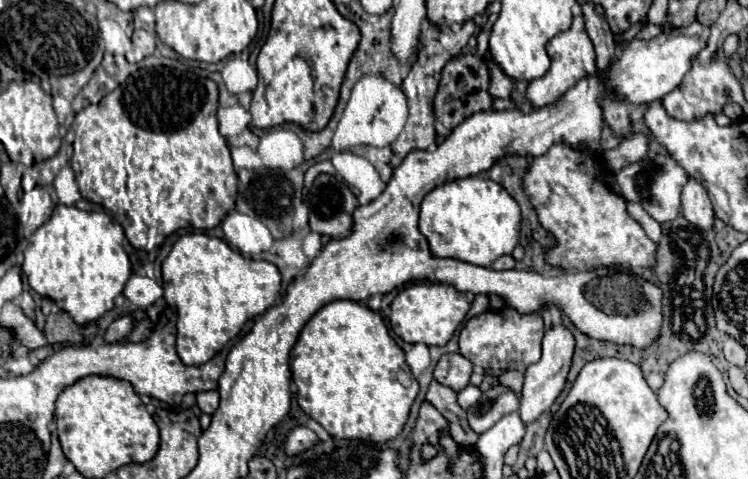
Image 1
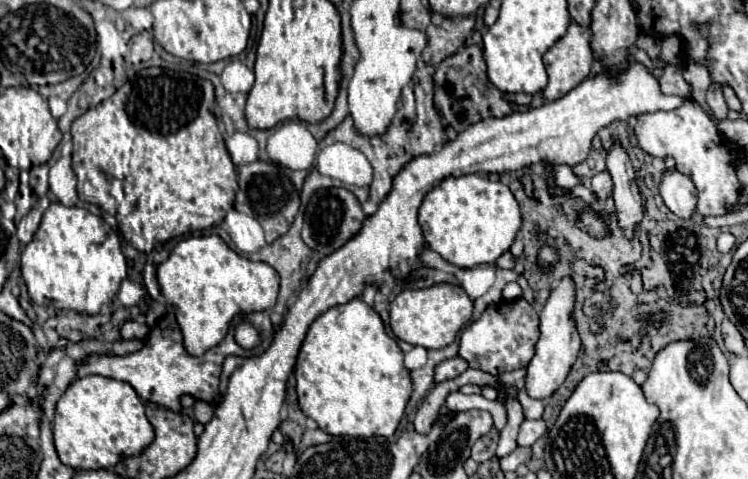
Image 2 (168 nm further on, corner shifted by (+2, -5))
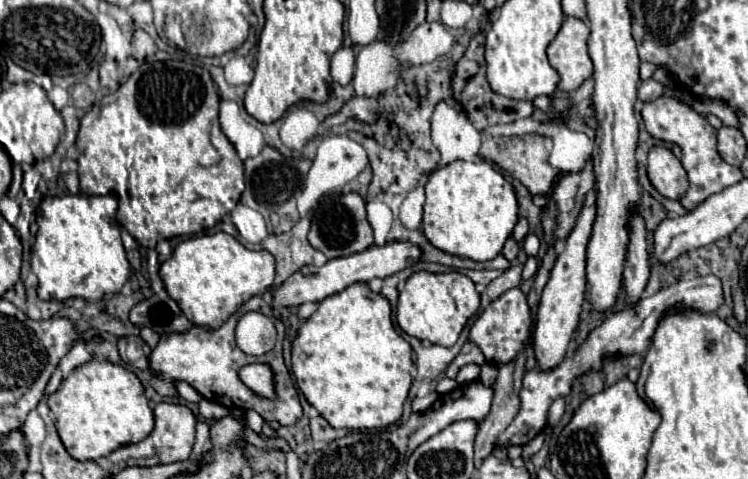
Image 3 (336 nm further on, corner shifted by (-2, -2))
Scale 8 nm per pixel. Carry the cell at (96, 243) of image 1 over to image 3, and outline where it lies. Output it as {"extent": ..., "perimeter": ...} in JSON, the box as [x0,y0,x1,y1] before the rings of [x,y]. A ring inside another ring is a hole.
{"extent":[32,195,131,301],"perimeter":[[[71,195],[64,197],[46,197],[36,210],[36,243],[32,247],[32,271],[38,277],[38,297],[44,301],[56,299],[84,299],[100,301],[104,295],[114,295],[122,289],[131,274],[131,266],[126,259],[126,251],[120,239],[120,225],[116,219],[116,199],[112,195],[94,197],[94,195]]]}

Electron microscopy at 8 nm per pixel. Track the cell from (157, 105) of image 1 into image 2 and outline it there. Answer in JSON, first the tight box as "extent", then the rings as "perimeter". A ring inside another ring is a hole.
{"extent":[72,68,238,252],"perimeter":[[[146,68],[142,70],[134,80],[120,86],[110,98],[102,100],[98,106],[90,108],[86,114],[76,118],[72,122],[72,140],[74,140],[74,152],[72,152],[72,170],[78,178],[78,196],[82,202],[94,204],[102,208],[104,212],[112,214],[118,220],[122,238],[134,246],[140,252],[152,252],[158,242],[168,242],[176,236],[182,236],[192,230],[208,230],[214,224],[220,224],[228,210],[234,204],[234,196],[238,192],[238,176],[236,168],[232,164],[232,158],[224,146],[222,132],[218,128],[218,120],[214,116],[214,86],[210,80],[204,80],[200,76],[194,76],[190,72],[176,72],[176,70],[164,70],[164,68]]]}

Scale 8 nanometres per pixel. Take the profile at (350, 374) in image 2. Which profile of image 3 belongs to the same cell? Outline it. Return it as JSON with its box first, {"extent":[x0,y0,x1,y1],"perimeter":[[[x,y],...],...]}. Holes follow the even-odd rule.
{"extent":[292,283,412,429],"perimeter":[[[354,283],[348,289],[326,297],[318,309],[312,313],[310,319],[306,319],[302,323],[302,327],[298,329],[298,337],[292,343],[292,373],[296,375],[296,385],[302,391],[302,395],[306,397],[306,401],[318,409],[318,413],[334,427],[334,429],[386,429],[390,425],[394,425],[400,417],[402,417],[402,405],[408,397],[408,391],[412,387],[412,347],[408,345],[408,341],[404,337],[400,337],[392,325],[392,311],[390,311],[390,303],[388,299],[384,299],[380,293],[372,293],[368,289],[366,283]]]}

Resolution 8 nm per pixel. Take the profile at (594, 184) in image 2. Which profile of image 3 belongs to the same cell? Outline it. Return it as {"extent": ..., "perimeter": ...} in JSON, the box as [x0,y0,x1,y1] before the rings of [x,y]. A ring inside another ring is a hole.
{"extent":[532,189,596,371],"perimeter":[[[590,189],[586,193],[586,201],[576,221],[576,227],[572,229],[568,239],[560,245],[558,259],[542,291],[542,299],[540,299],[538,315],[536,315],[534,343],[532,343],[538,367],[542,367],[542,371],[550,371],[550,367],[558,367],[558,363],[562,363],[562,359],[566,357],[568,345],[572,341],[572,335],[578,329],[580,311],[582,311],[582,295],[586,291],[586,245],[592,235],[594,219],[596,219],[596,195],[594,195],[594,189]]]}

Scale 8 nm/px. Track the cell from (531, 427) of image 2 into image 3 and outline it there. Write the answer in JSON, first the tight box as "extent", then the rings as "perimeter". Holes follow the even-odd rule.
{"extent":[548,399,564,427],"perimeter":[[[556,399],[556,401],[552,403],[550,411],[548,411],[548,425],[550,425],[550,427],[558,425],[562,413],[564,413],[564,399]]]}

